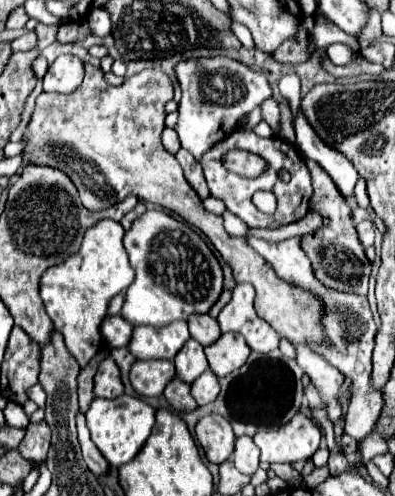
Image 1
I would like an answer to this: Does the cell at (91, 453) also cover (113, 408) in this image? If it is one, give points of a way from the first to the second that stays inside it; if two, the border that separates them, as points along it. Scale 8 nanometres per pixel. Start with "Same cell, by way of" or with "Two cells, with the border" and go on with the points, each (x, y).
Two cells, with the border (86, 414), (86, 422), (91, 439), (110, 466)

